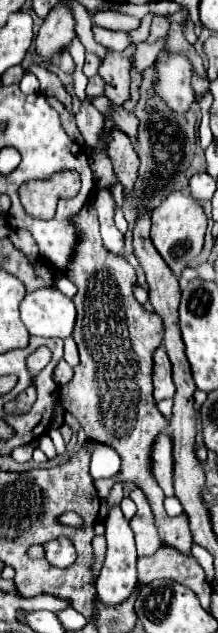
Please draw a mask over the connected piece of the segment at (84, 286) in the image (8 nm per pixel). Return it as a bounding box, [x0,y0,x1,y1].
[61,204,191,554]

